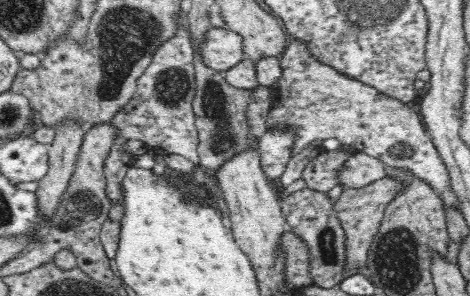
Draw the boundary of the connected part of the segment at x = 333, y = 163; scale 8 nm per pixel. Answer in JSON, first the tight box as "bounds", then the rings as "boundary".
{"bounds":[301,150,349,194],"boundary":[[[326,150],[314,157],[301,173],[305,188],[324,194],[333,189],[337,185],[337,173],[349,156],[341,150]]]}

